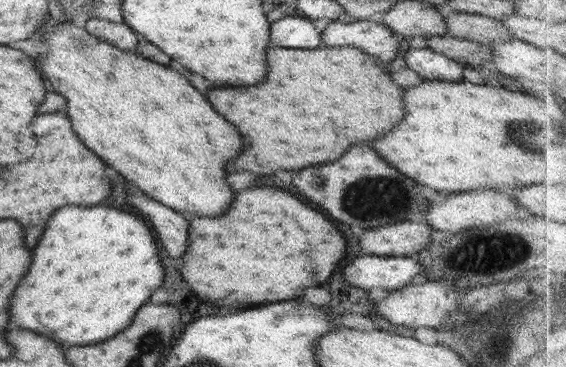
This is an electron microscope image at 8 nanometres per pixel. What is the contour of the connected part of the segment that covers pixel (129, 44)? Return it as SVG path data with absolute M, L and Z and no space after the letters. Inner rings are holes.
M89 19L84 28L91 35L98 37L100 40L114 45L123 51L135 51L141 37L133 33L133 30L124 23L113 23L105 19Z

